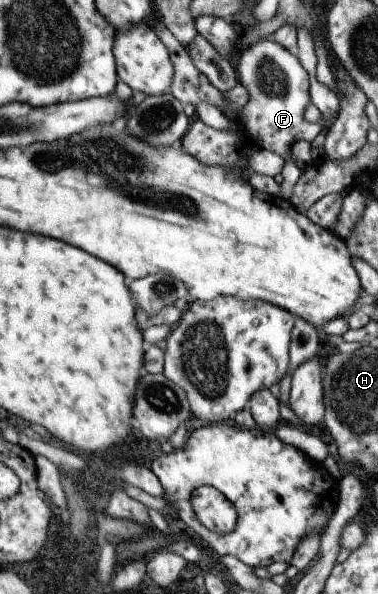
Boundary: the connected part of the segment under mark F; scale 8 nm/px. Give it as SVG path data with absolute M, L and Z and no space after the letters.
M272 38L262 39L241 51L235 66L240 84L250 93L250 101L243 108L244 113L237 125L243 132L258 139L257 146L274 151L286 159L281 196L291 200L298 181L303 177L297 162L298 143L308 141L311 144L320 135L325 124L323 118L318 123L310 123L305 117L306 109L312 101L308 71L304 69L297 55L290 53L284 45Z

